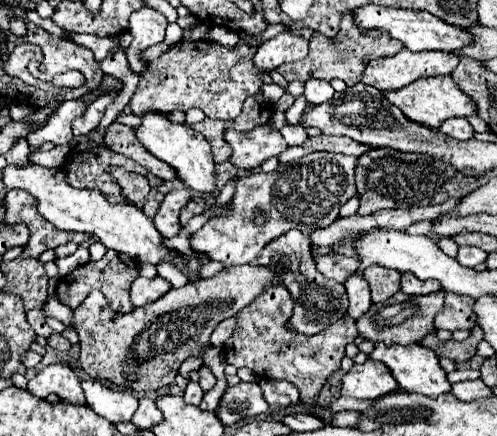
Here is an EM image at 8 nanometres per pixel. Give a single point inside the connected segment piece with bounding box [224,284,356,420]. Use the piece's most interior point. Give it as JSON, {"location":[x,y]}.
{"location":[262,342]}

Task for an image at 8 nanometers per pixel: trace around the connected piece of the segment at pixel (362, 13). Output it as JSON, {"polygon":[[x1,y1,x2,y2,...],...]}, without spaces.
{"polygon":[[366,4,366,6,360,6,354,10,354,24,360,28,360,32,368,32,368,30,388,32,392,38,404,42,406,48,412,52,422,52,422,50,452,52,452,50,462,48,472,42,472,36,466,30,450,26,428,12,418,12,418,10,398,10,398,8]]}

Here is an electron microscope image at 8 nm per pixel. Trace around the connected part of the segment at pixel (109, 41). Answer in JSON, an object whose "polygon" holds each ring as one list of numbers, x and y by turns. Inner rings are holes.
{"polygon":[[72,34,72,38,74,38,74,42,92,48,92,52,94,52,94,56,96,56,98,62,102,58,106,58,108,52,120,50,118,38,98,38,98,36,90,36,90,34]]}

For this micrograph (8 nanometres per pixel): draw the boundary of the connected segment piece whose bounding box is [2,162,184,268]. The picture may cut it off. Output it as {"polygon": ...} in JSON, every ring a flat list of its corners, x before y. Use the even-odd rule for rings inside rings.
{"polygon":[[32,162,28,166,8,166,4,170,2,182,4,182,6,190,20,188,20,190,26,190,32,196,36,196,40,214,50,224,54,224,58,230,92,234,106,248,128,254,138,262,158,264,162,260,170,260,178,268,184,266,182,258,176,252,162,246,160,232,154,228,152,220,142,210,138,210,134,204,110,204,98,190,76,190,76,188,72,188,66,182,62,170,42,168,42,166,36,166]]}

